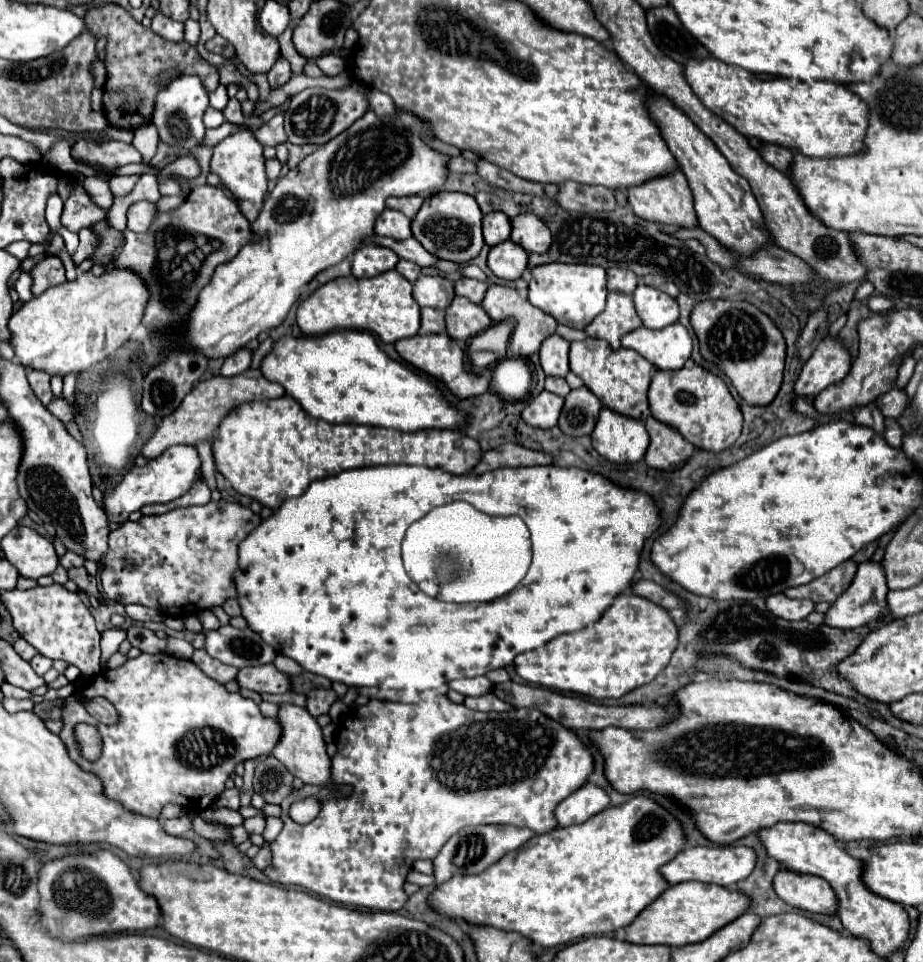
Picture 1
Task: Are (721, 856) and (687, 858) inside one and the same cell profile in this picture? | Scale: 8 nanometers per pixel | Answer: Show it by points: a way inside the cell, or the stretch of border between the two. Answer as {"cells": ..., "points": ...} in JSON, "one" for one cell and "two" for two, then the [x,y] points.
{"cells":"one","points":[[718,864],[696,860]]}

